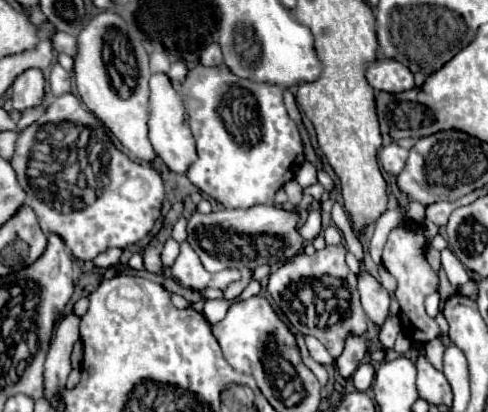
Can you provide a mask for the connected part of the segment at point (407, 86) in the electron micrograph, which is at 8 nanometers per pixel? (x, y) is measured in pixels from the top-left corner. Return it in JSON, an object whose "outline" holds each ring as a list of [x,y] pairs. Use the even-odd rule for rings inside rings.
{"outline":[[[395,60],[371,62],[367,66],[367,82],[373,86],[375,92],[389,92],[389,94],[407,92],[415,86],[409,68],[401,66],[401,62]]]}

